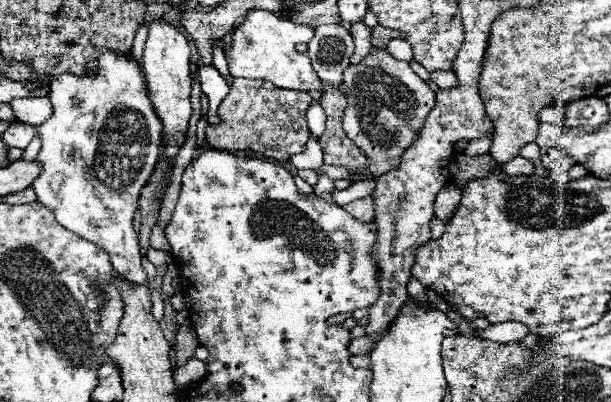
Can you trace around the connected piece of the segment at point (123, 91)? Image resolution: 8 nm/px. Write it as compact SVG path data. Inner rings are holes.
M105 52L101 58L99 58L99 72L97 74L83 74L83 76L73 76L73 74L61 74L61 76L55 76L51 80L51 92L49 92L49 98L51 98L51 104L53 104L53 116L49 120L45 120L41 126L39 126L39 136L41 136L41 152L37 156L37 162L41 162L41 174L39 178L33 182L33 188L35 188L35 194L37 194L37 200L41 204L45 204L47 208L53 210L57 222L61 226L65 226L67 230L91 240L93 244L97 246L103 246L103 250L111 256L111 264L117 272L119 278L135 284L135 286L147 286L149 278L147 278L147 272L143 270L141 266L141 256L139 256L139 242L137 242L137 232L133 228L133 214L137 210L137 198L143 190L143 186L147 184L147 180L151 178L153 170L155 170L155 164L163 152L163 142L161 142L161 120L157 118L157 114L153 112L153 106L149 102L149 96L147 96L147 86L145 86L145 76L141 72L141 66L137 64L137 60L131 58L131 54L125 54L125 56L119 56L115 52Z

